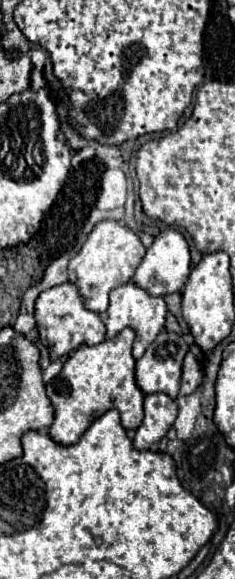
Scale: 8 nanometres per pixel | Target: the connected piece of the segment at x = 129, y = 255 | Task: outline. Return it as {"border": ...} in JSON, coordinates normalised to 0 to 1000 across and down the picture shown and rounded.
{"border":[[[481,378],[430,382],[396,392],[353,420],[345,434],[294,451],[289,484],[336,496],[336,506],[370,520],[370,530],[404,541],[438,541],[455,534],[455,509],[481,496],[549,489],[583,458],[617,444],[617,427],[574,399],[540,389],[515,389]]]}

